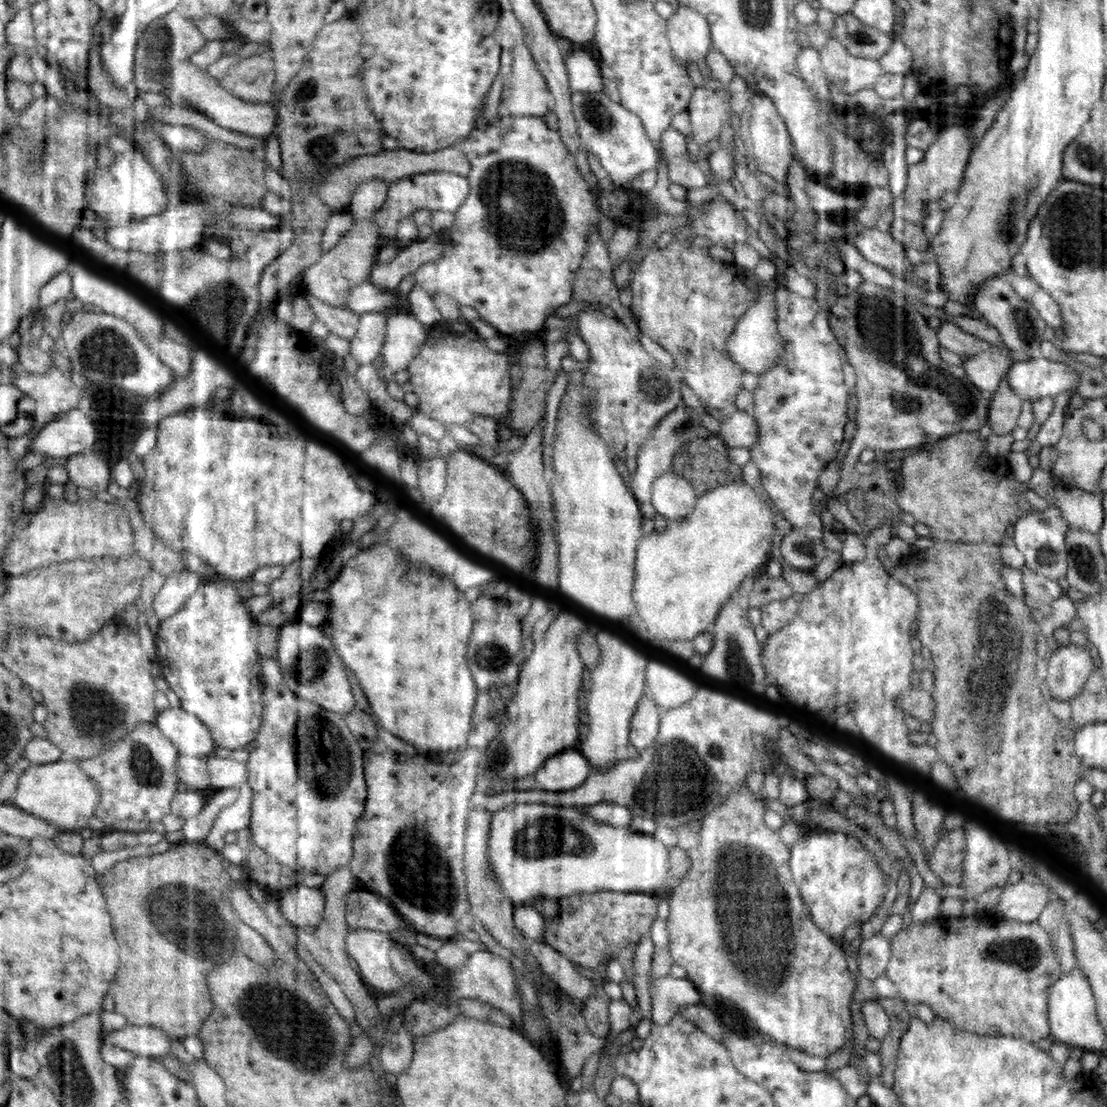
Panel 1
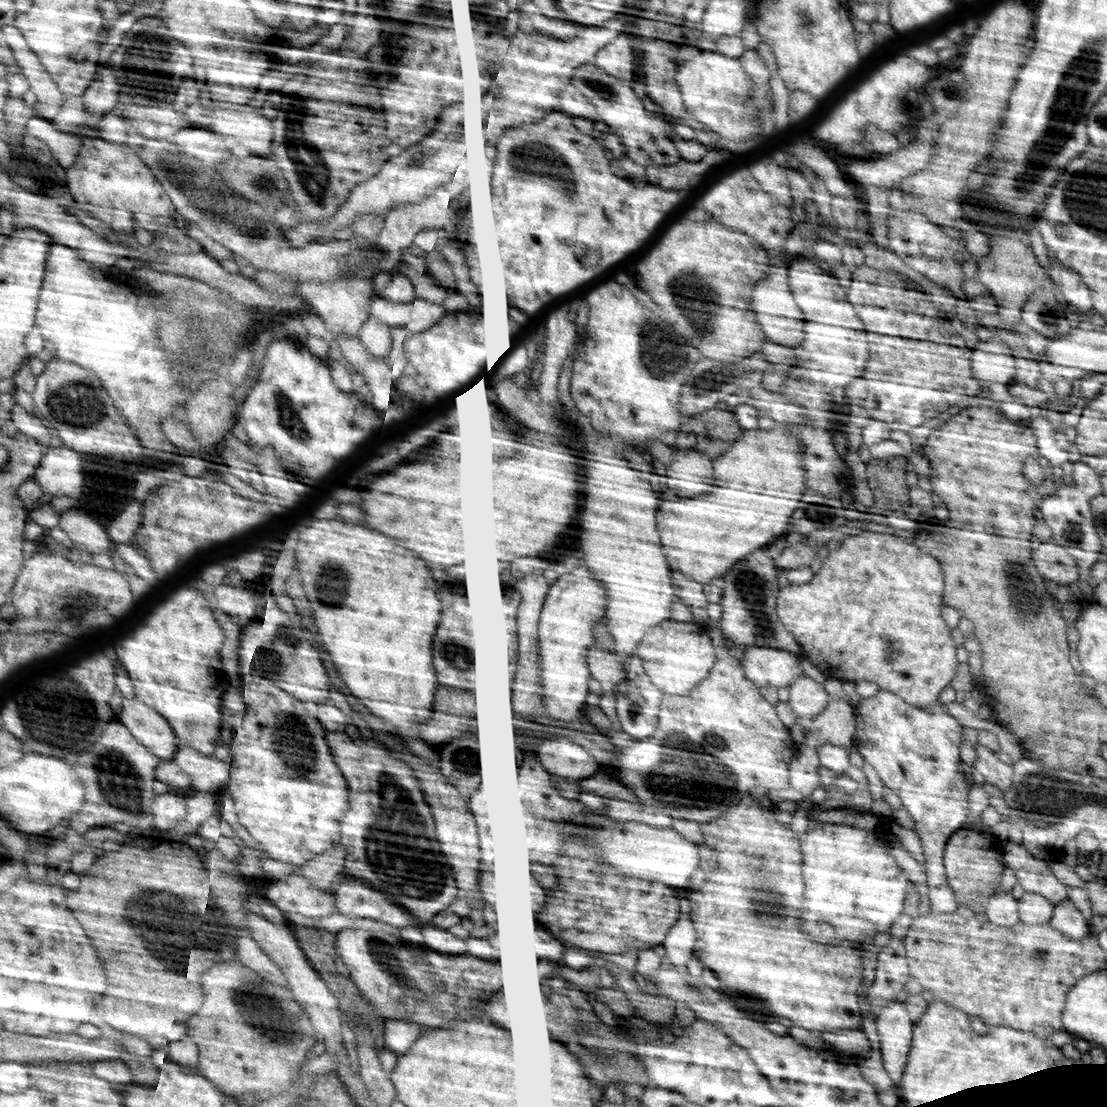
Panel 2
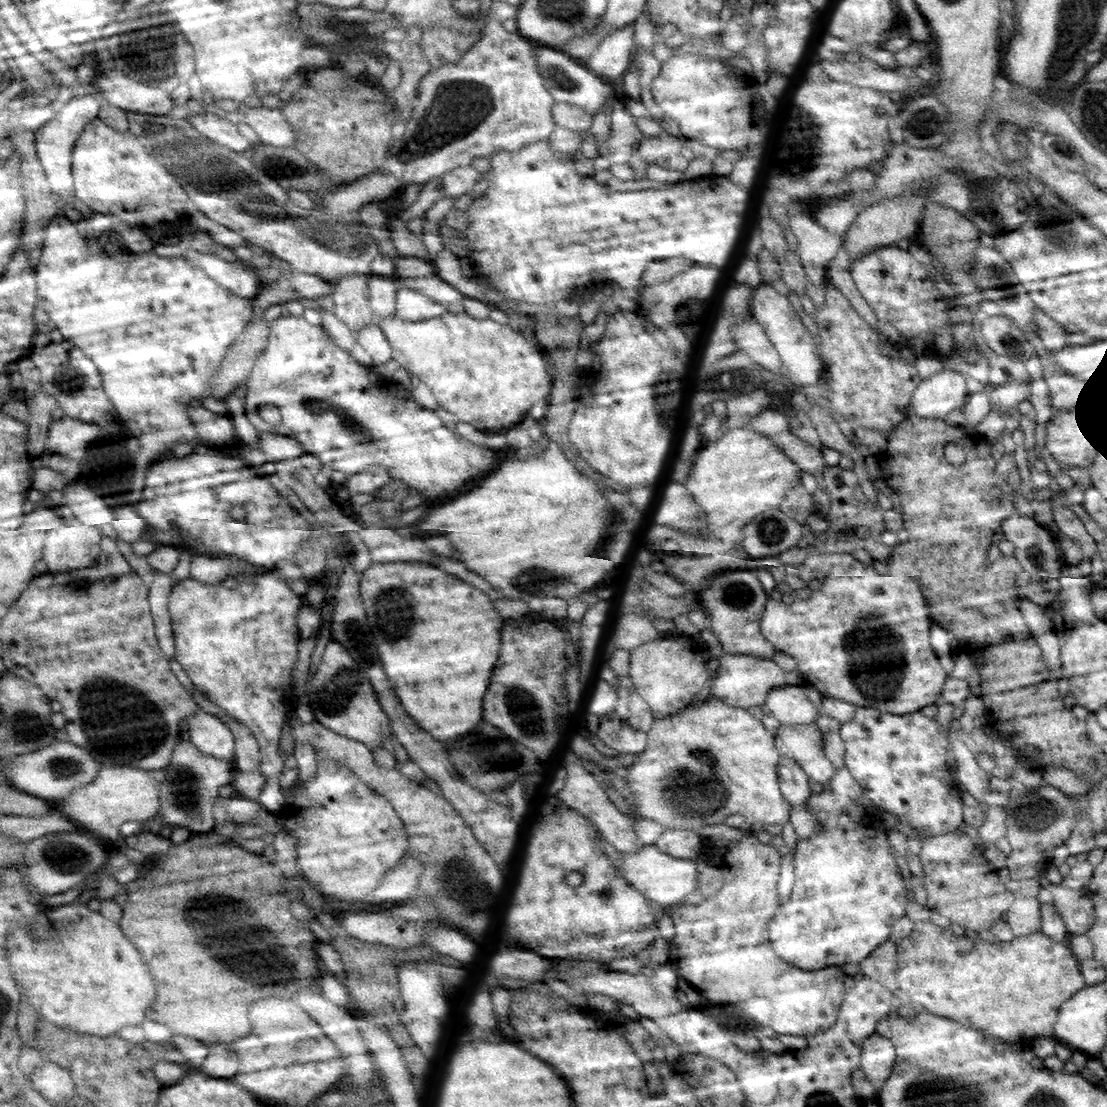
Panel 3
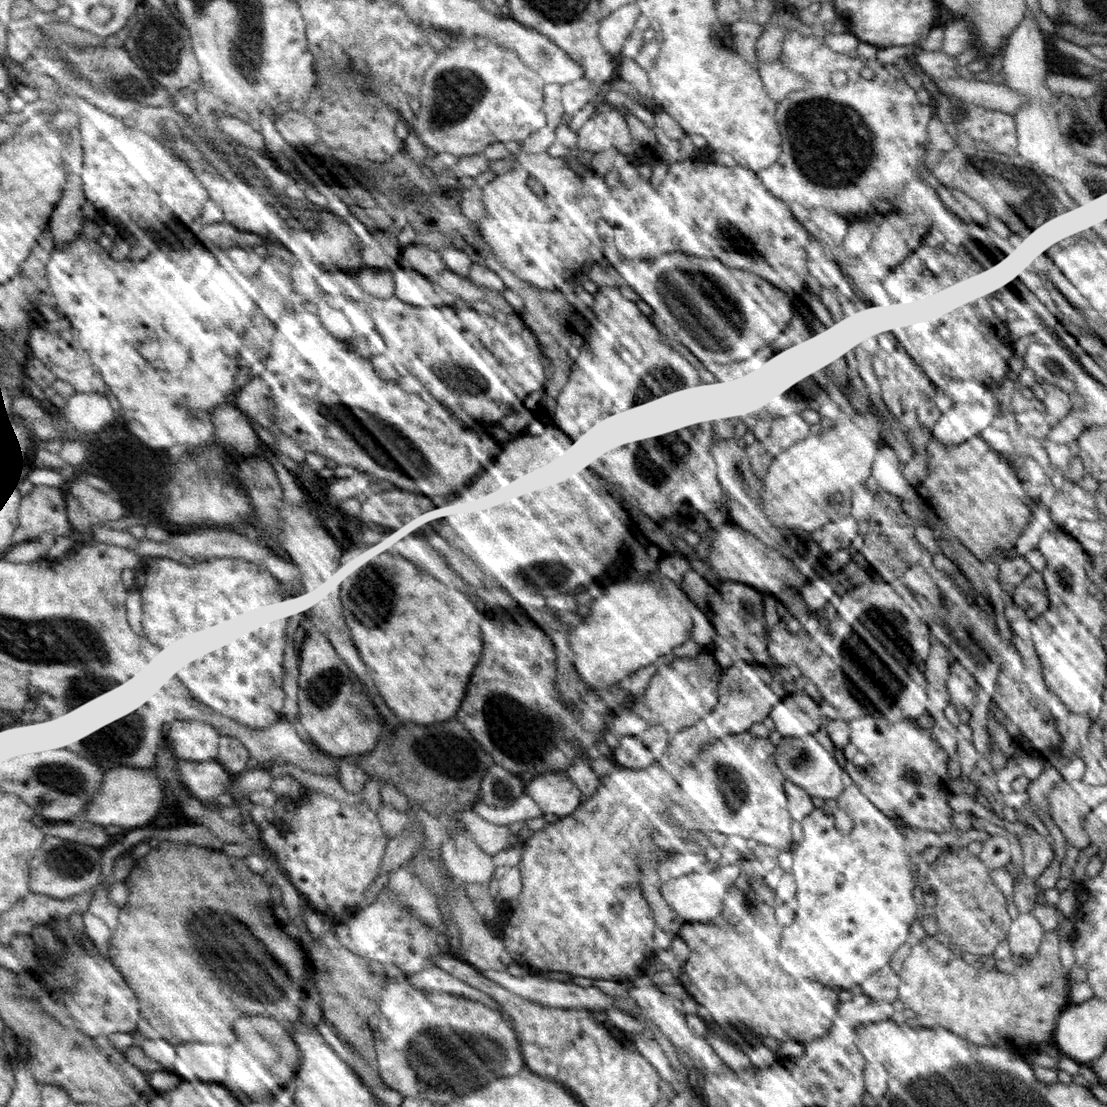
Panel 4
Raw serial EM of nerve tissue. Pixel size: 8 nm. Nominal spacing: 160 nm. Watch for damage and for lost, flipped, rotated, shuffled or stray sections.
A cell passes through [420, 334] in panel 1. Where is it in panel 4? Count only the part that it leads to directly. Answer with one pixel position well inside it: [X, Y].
[416, 289]

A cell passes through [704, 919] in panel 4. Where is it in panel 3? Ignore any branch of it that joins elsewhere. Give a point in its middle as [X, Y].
[655, 875]

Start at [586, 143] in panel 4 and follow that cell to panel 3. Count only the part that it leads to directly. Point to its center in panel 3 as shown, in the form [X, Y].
[624, 137]

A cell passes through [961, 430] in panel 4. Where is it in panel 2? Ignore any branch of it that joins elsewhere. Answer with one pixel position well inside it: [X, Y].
[993, 365]

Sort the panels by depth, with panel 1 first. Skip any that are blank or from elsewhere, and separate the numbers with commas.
1, 2, 3, 4

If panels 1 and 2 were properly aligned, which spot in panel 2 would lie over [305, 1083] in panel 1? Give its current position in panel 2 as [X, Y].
[292, 1070]

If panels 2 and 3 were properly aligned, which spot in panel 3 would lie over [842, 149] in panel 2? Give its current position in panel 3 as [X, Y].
[799, 177]

